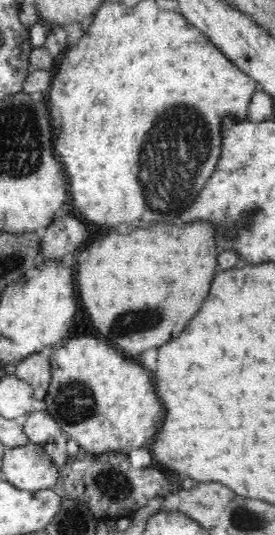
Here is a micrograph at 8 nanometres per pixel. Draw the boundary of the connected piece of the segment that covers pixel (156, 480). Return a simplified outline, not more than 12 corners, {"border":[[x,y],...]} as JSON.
{"border":[[126,453],[66,457],[53,490],[96,518],[170,497],[160,468]]}

